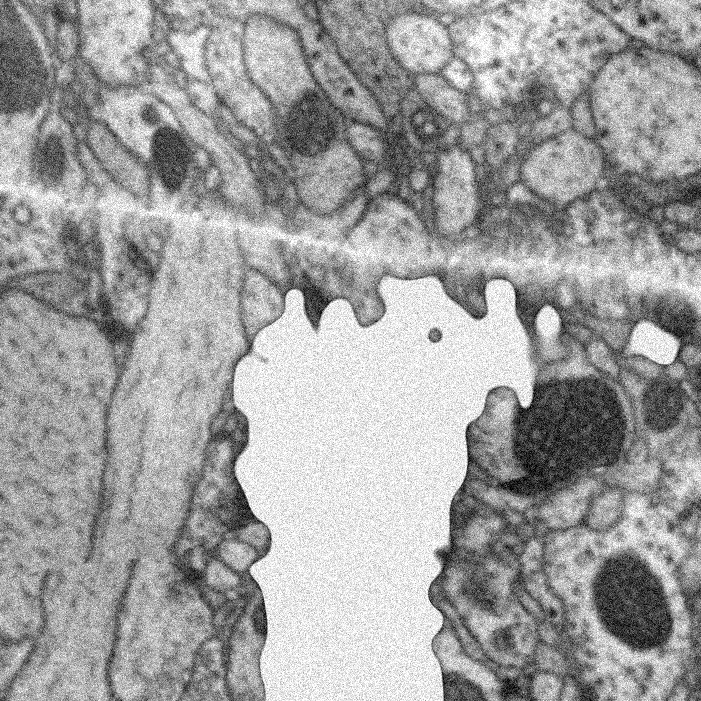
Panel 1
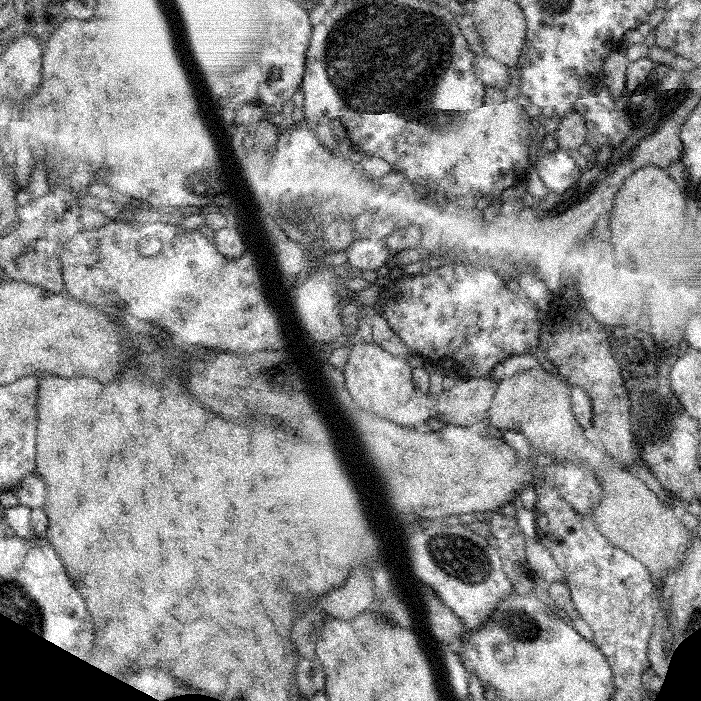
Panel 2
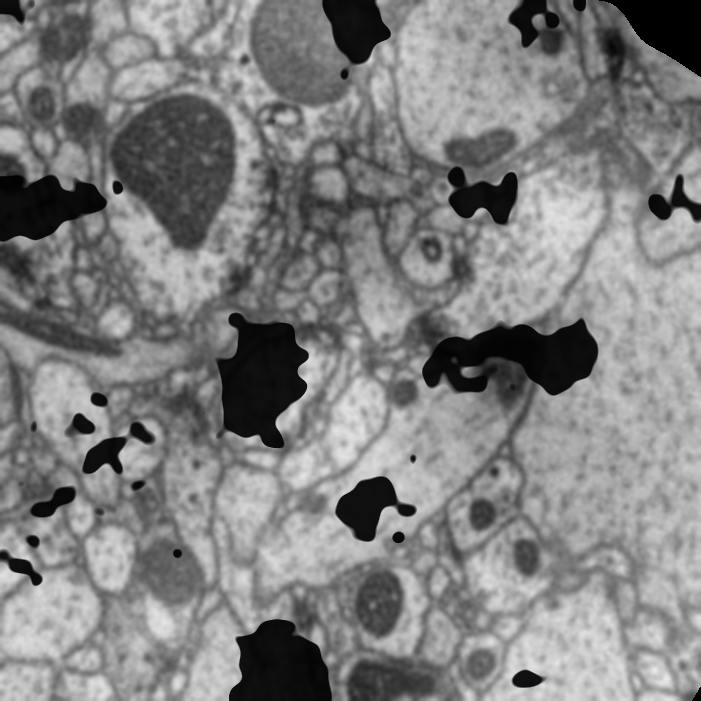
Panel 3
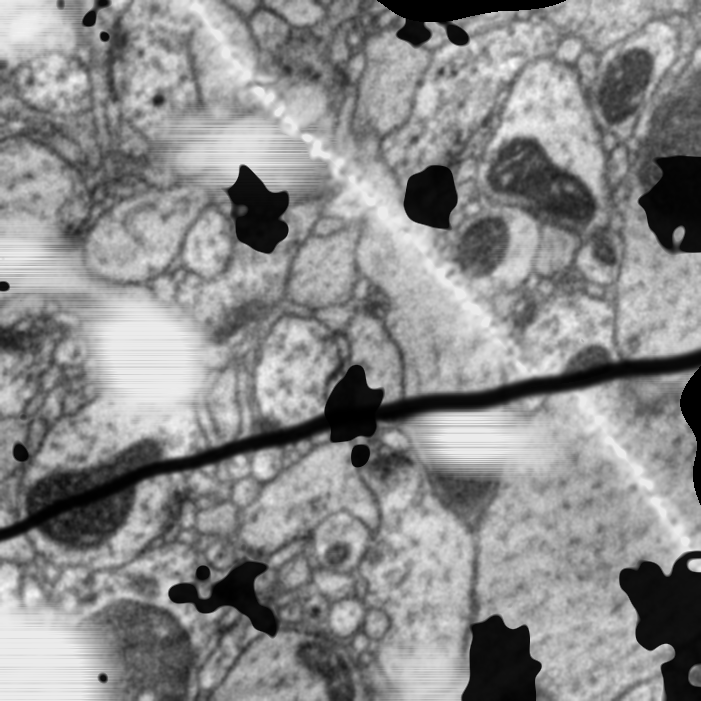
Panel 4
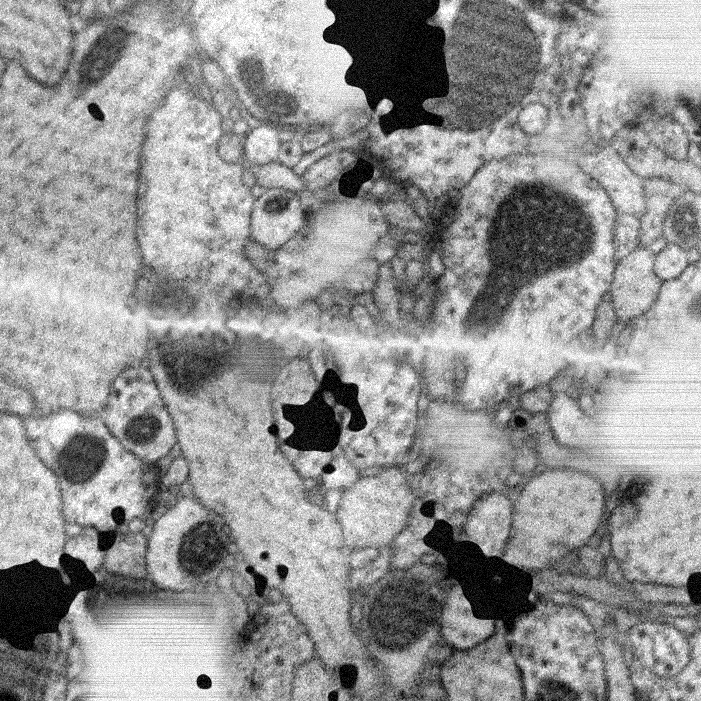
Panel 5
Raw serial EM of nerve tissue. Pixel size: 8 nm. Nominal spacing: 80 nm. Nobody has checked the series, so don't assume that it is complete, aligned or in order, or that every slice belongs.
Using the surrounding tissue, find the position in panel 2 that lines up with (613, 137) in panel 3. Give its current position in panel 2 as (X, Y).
(86, 237)

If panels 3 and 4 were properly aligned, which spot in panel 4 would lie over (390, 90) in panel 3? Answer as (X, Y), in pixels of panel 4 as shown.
(220, 669)

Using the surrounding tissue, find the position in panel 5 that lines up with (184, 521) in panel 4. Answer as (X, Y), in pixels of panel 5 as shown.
(432, 212)

